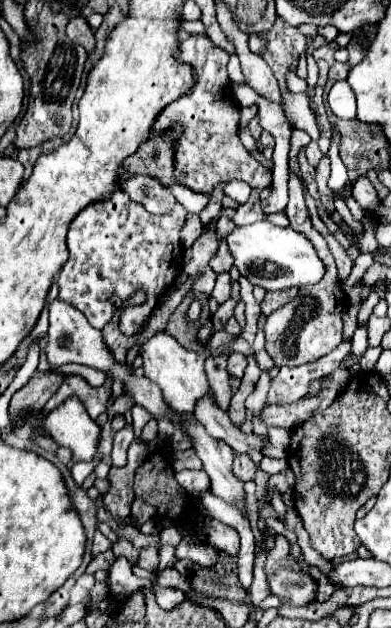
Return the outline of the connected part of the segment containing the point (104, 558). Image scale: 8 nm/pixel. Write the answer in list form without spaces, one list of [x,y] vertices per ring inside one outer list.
[[[105,551],[105,553],[97,555],[97,557],[93,557],[93,561],[87,565],[87,571],[85,571],[85,573],[91,573],[91,575],[93,575],[97,569],[109,571],[113,563],[115,563],[115,555],[113,555],[111,551]]]

